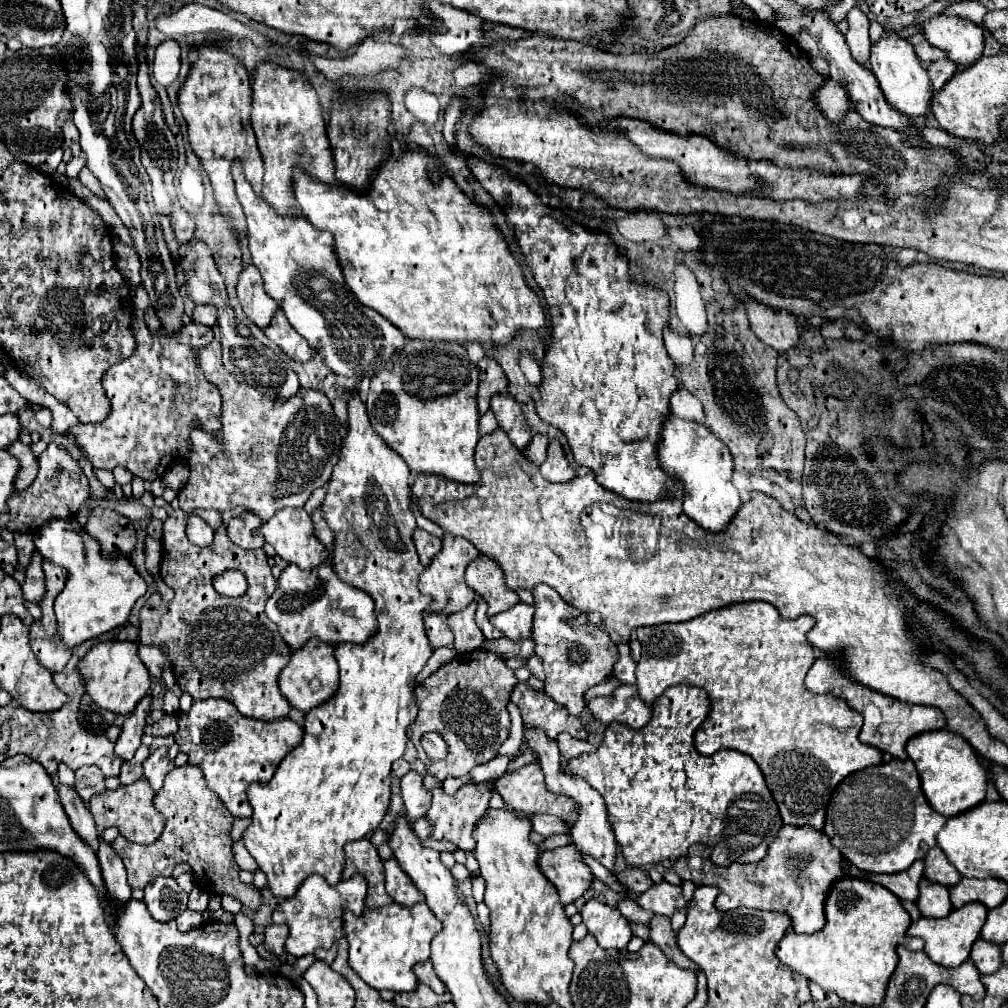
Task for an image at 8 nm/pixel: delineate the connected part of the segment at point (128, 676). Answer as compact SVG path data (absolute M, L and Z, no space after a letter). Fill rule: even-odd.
M100 642L92 646L86 656L78 662L76 670L86 680L84 688L90 698L116 714L130 714L136 704L150 692L150 674L138 658L138 646L134 642Z

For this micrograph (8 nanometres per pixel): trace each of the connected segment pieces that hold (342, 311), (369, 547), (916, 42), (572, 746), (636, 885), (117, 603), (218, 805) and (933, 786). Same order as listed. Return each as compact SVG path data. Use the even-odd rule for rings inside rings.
M234 160L232 176L238 202L246 216L252 264L260 268L266 290L280 304L292 328L302 334L312 348L322 350L324 362L334 374L360 380L384 368L392 354L404 346L406 336L384 316L352 296L334 254L334 238L328 232L312 228L304 216L276 216L276 212L254 194L240 160Z
M352 394L348 414L348 436L342 444L340 462L332 472L326 500L322 502L322 516L336 534L332 568L344 582L370 594L380 616L380 630L362 646L336 646L334 656L340 666L340 686L336 696L306 714L302 744L280 762L272 780L266 784L256 782L248 788L248 802L254 814L252 824L242 834L242 842L266 874L268 888L280 900L294 896L298 886L312 874L320 874L328 884L336 886L346 862L344 846L370 836L382 822L390 804L390 768L392 762L404 754L406 728L418 712L414 702L414 678L434 652L424 632L424 610L432 600L418 590L418 576L424 572L424 566L420 564L412 542L416 518L410 502L408 464L404 464L404 458L396 456L396 452L392 452L392 448L388 448L374 432L358 394Z
M918 32L914 36L910 36L908 42L914 46L914 52L922 62L934 62L934 60L944 58L944 52L940 52L932 44L928 44L928 40L924 36L918 36Z
M560 734L556 738L558 746L560 746L560 752L562 752L562 762L566 764L572 756L580 756L584 752L594 752L594 744L586 742L586 740L574 740L570 734Z
M626 868L626 870L618 872L616 878L618 878L624 886L628 886L630 892L636 892L636 894L646 892L646 890L654 884L654 882L650 880L648 872L642 870L642 868Z
M50 520L48 524L44 524L44 528L40 528L40 532L34 534L34 545L44 559L54 562L54 564L60 564L68 572L66 586L56 596L56 602L54 602L58 628L60 628L62 640L68 648L74 648L74 646L82 644L84 640L96 638L100 634L106 634L106 632L126 624L134 602L146 592L146 580L136 572L130 558L126 558L126 556L116 556L116 558L104 556L102 550L100 550L100 542L96 538L88 536L88 532L82 530L82 526L76 520Z
M186 764L182 768L172 768L164 780L164 786L154 796L154 806L160 814L166 818L164 832L160 840L156 840L150 846L140 846L124 840L124 836L118 836L112 842L112 848L122 858L126 872L128 872L128 884L132 888L146 888L152 878L156 876L172 876L172 870L180 862L188 862L194 870L196 882L200 884L204 878L204 890L210 894L232 894L236 896L246 908L258 908L262 904L260 890L252 884L244 884L238 878L240 866L236 864L232 856L232 814L224 808L222 800L206 786L204 774L198 766Z
M946 728L918 734L908 740L906 752L910 760L916 764L926 800L942 816L952 818L964 810L974 808L984 800L986 782L988 782L986 768L982 766L974 748L960 734L950 732Z

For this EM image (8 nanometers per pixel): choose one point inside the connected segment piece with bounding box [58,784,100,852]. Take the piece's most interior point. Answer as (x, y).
(80, 818)

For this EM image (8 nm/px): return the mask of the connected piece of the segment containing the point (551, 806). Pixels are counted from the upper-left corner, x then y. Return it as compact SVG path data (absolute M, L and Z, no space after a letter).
M536 762L522 766L512 774L500 776L494 786L506 806L512 810L524 810L526 814L554 814L564 818L568 824L574 824L578 816L572 800L548 792L544 774Z

